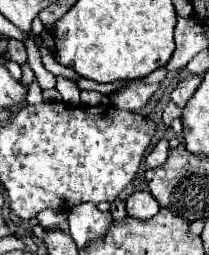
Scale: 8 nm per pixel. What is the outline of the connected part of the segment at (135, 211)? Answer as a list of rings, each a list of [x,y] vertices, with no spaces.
[[[146,190],[130,194],[128,200],[126,200],[126,212],[128,212],[128,216],[138,218],[138,220],[148,220],[148,218],[156,216],[158,210],[160,210],[158,202]]]

